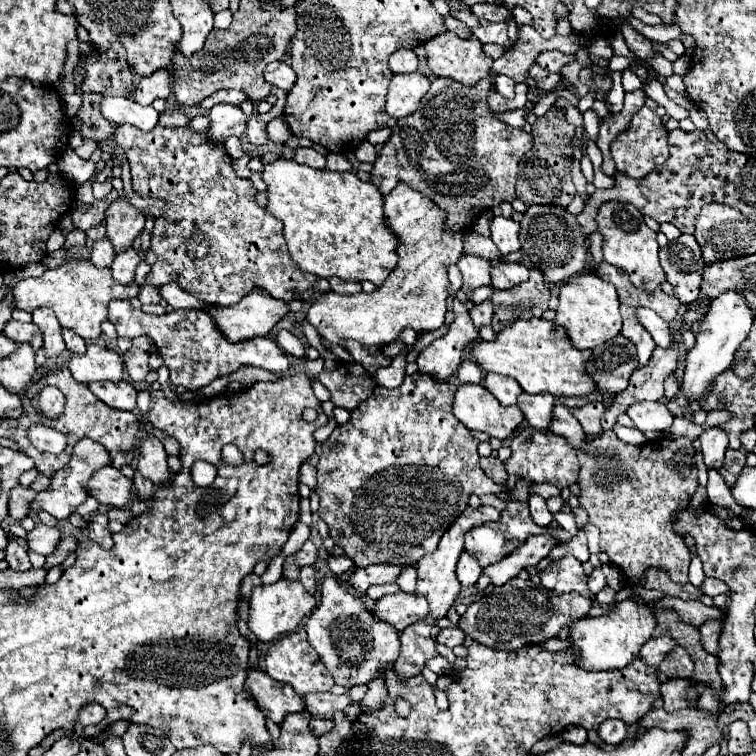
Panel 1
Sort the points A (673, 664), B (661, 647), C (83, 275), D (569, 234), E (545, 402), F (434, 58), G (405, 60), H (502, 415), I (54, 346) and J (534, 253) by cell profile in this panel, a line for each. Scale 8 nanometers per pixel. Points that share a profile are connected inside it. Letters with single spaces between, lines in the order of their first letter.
A
B
C
D J
E
F
G
H
I

